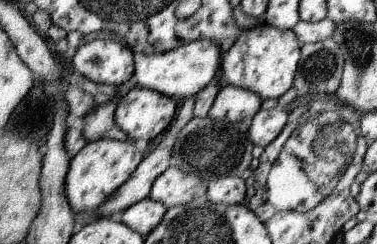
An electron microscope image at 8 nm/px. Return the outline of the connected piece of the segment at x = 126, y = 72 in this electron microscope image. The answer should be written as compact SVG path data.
M87 41L75 52L71 63L74 71L93 83L119 86L134 78L133 52L119 41Z

